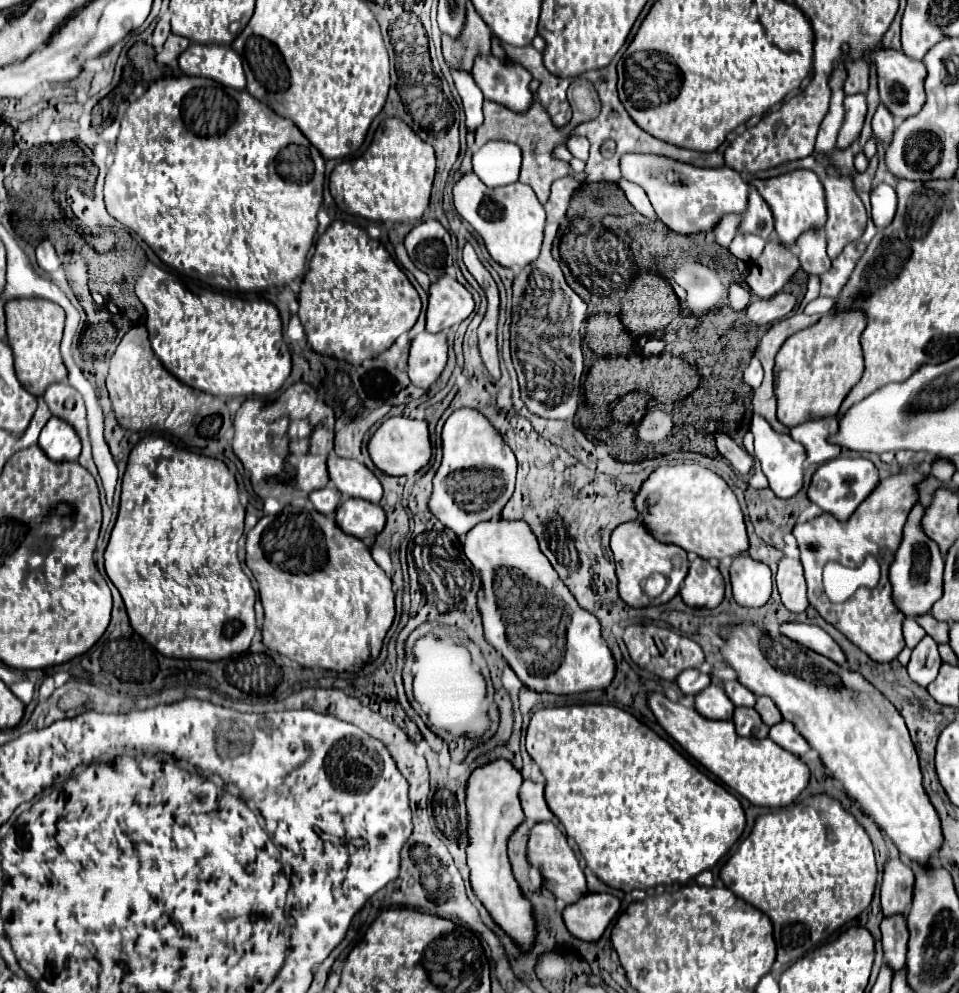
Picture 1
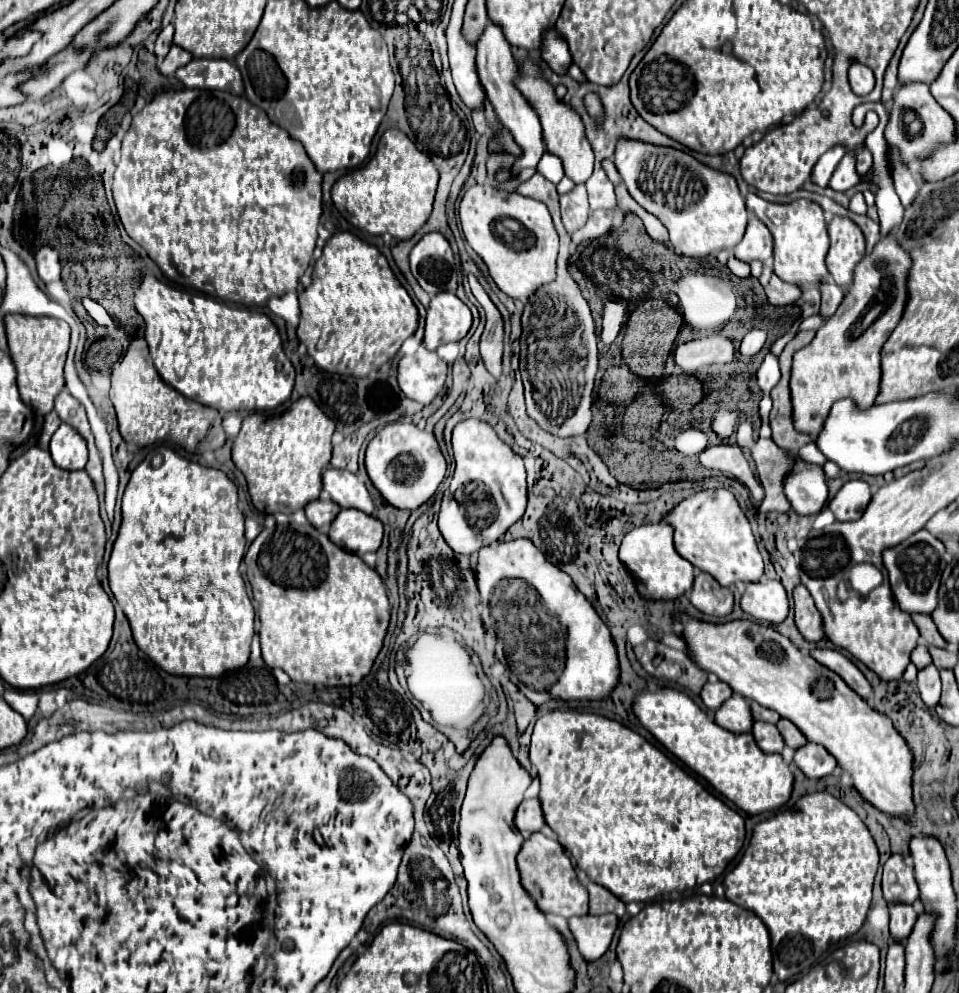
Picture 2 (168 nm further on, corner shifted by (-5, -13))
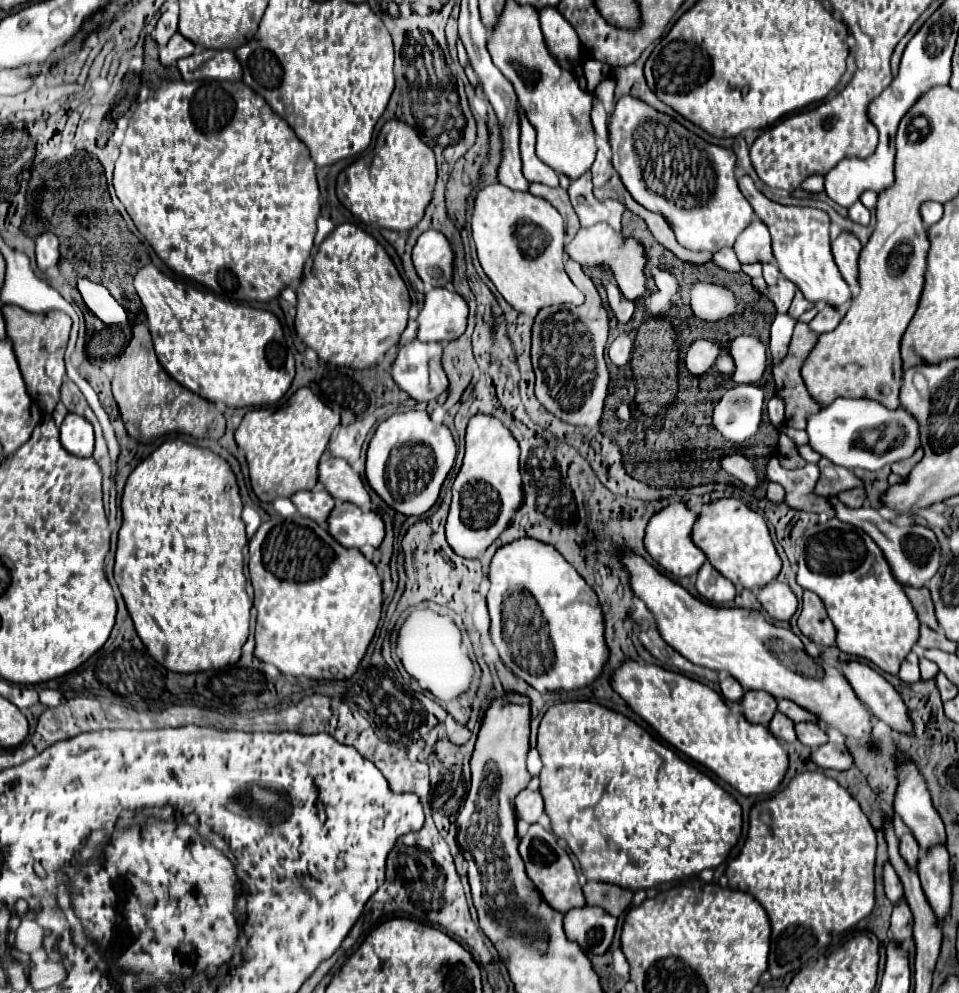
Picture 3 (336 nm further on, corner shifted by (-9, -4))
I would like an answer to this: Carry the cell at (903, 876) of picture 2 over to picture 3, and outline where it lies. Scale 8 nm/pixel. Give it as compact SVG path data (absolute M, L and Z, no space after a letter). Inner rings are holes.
M903 833L903 837L899 839L899 853L905 859L905 863L911 865L911 869L917 867L917 863L919 863L919 845L917 845L917 841L911 833Z

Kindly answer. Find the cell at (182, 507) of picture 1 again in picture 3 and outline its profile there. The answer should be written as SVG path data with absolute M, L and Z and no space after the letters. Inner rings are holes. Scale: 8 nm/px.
M177 439L167 441L159 449L155 449L151 453L151 459L143 459L127 479L125 493L121 499L123 525L119 529L119 539L117 539L115 581L125 599L129 615L135 623L137 635L141 637L143 645L147 647L147 653L169 671L199 673L199 671L209 671L209 669L223 669L227 665L235 665L241 659L241 647L245 645L245 641L249 637L249 617L251 617L251 607L253 607L249 595L245 593L247 579L243 575L243 547L247 545L247 537L245 537L245 523L241 519L241 507L243 507L243 503L239 497L237 479L229 467L229 463L209 449L193 447L193 445L189 445L185 441L177 441Z

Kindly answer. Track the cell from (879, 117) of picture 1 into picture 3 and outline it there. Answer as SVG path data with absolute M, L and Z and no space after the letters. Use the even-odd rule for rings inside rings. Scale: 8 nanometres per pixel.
M925 201L925 203L921 205L921 217L923 217L925 227L937 223L937 221L941 219L941 215L943 215L943 205L939 205L939 203L935 203L935 201Z

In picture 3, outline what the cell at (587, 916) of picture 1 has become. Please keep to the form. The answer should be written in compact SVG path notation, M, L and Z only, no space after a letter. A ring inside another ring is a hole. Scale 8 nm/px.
M585 905L581 909L571 909L565 917L565 925L569 939L577 941L589 953L601 955L613 941L617 919L599 907Z

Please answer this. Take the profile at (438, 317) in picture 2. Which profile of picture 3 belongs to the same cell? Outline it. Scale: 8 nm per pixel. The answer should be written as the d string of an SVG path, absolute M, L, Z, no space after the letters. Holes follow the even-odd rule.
M427 287L425 305L417 317L417 339L423 343L453 341L465 333L467 315L467 301L459 293L445 287Z

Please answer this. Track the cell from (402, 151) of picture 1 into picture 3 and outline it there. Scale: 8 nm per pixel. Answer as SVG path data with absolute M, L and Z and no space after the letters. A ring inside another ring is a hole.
M391 119L383 125L373 151L339 173L337 197L363 223L409 231L423 219L433 199L435 179L437 165L433 149L427 147L405 121Z

